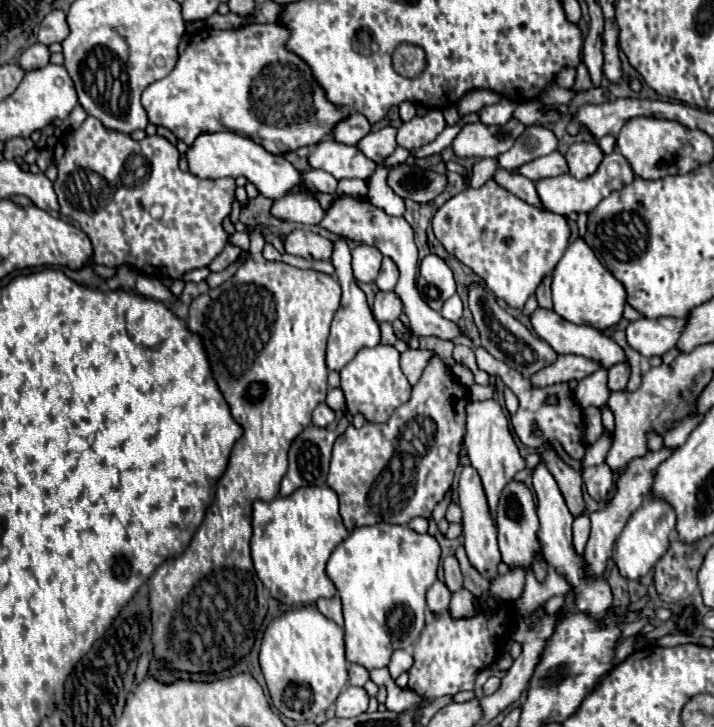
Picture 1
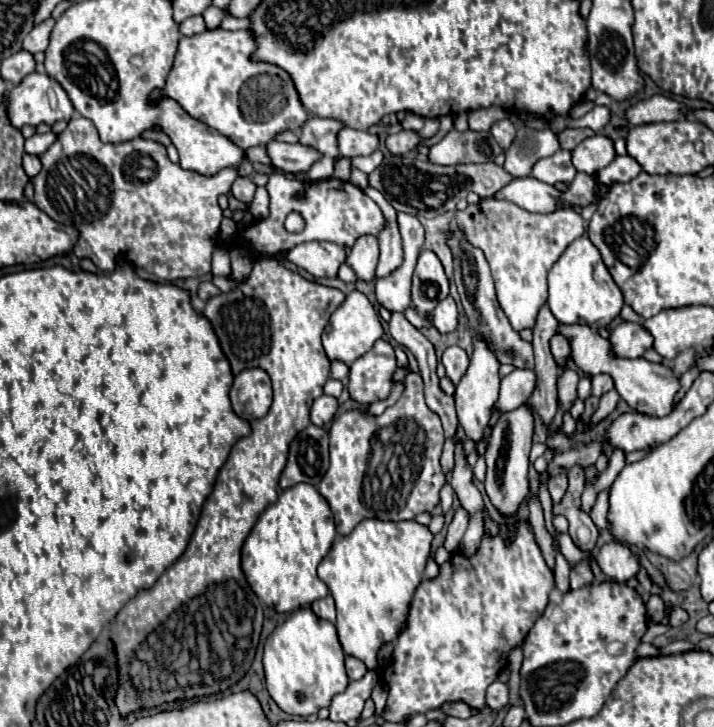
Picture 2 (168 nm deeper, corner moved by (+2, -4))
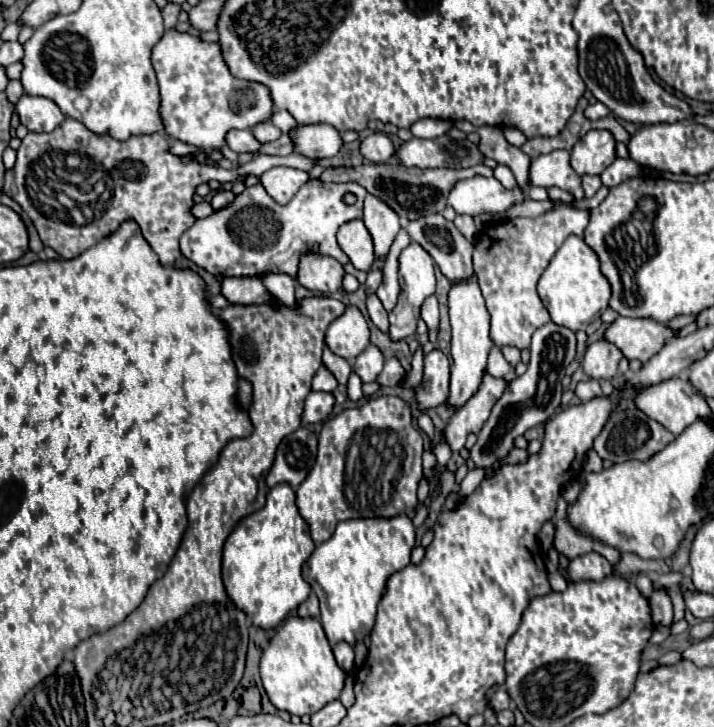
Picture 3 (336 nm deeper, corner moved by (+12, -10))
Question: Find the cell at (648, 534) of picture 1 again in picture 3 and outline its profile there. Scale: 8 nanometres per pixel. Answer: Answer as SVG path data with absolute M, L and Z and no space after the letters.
M596 552L574 558L574 560L570 560L570 566L568 566L568 578L574 582L604 580L604 576L610 576L612 572L614 572L614 566Z

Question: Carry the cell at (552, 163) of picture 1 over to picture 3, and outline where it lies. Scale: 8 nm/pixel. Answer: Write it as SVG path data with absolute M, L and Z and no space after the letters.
M554 150L550 154L542 154L534 158L530 164L530 184L542 188L558 186L574 194L575 200L584 198L580 176L572 170L570 154L566 150Z

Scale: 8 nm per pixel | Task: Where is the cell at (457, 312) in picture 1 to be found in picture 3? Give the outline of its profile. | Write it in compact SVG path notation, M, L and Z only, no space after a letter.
M430 296L424 306L422 306L422 320L428 326L428 336L430 342L436 342L438 338L438 324L440 324L440 314L438 314L438 300L436 296Z

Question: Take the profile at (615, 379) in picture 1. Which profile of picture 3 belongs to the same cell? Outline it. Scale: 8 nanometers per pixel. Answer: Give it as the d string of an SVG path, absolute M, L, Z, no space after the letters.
M590 378L590 380L580 382L580 384L576 386L574 394L576 394L576 396L582 400L582 402L588 402L588 400L592 400L592 398L596 398L596 396L602 396L598 380L592 380L592 378Z

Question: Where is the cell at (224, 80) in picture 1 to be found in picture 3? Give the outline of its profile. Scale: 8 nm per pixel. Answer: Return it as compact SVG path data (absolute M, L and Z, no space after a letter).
M166 30L152 50L152 64L162 98L160 114L168 122L168 136L180 142L198 148L222 148L230 130L250 130L260 122L268 122L274 114L270 90L260 82L232 76L220 42L204 42L198 36Z

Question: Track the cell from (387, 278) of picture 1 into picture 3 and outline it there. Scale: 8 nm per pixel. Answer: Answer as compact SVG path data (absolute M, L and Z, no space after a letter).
M366 194L362 222L366 224L366 228L374 240L374 256L378 260L384 260L400 230L396 212L390 206L384 206L384 202L374 198L372 194Z

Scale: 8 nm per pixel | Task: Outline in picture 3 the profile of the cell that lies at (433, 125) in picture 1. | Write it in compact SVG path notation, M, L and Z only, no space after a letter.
M374 132L374 134L368 134L368 136L362 140L360 152L362 152L370 162L382 164L382 162L388 162L388 158L394 156L396 148L394 148L392 140L390 140L384 132Z

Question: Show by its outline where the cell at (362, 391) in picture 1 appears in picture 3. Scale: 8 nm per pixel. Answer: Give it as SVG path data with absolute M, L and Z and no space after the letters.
M372 344L354 360L354 372L360 376L364 384L374 382L376 376L382 372L382 366L384 366L384 356Z

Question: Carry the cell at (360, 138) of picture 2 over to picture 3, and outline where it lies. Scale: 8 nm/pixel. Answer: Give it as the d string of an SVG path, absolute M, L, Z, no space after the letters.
M300 126L292 132L296 152L310 158L332 158L342 148L342 136L334 126Z

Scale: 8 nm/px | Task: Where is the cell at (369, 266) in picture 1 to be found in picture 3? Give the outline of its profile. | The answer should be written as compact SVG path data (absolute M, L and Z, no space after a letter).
M362 220L346 222L338 230L338 244L344 254L350 258L356 270L368 272L374 258L372 258L372 238Z

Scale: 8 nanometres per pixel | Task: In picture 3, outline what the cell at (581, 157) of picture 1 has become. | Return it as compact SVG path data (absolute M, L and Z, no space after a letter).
M590 130L570 150L570 166L580 176L602 174L616 158L614 144L616 142L608 130Z

